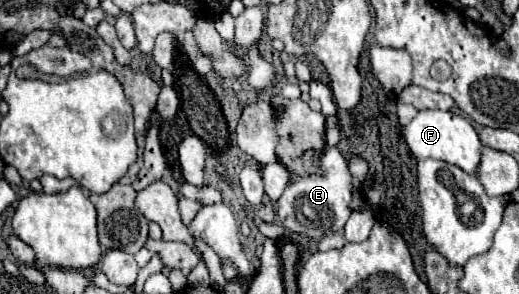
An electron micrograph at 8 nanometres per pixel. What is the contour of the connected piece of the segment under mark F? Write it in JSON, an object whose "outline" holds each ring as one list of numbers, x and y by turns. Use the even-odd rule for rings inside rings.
{"outline":[[421,110,405,128,403,128,403,138,411,150,411,154,415,158,437,158,437,160,445,160,449,164,459,166,461,170,475,174,475,166,479,164,479,148,481,148,481,140,477,136,477,130,473,128,473,124,461,116,455,114,451,110]]}

